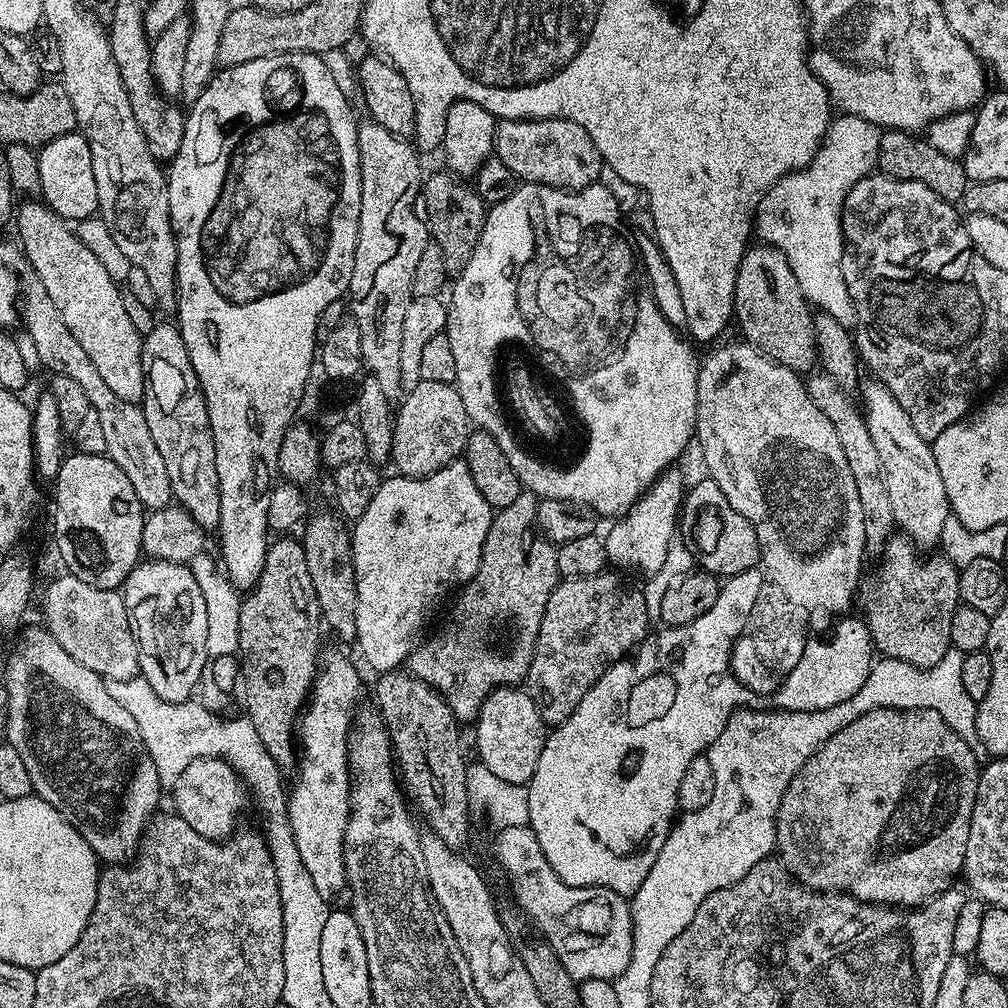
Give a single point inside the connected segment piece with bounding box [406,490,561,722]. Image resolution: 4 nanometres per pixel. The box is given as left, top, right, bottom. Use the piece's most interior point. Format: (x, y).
(488, 642)

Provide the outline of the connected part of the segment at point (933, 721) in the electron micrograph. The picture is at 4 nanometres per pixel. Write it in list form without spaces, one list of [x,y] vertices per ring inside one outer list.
[[[875,708],[866,714],[862,714],[854,722],[850,722],[850,726],[846,726],[842,730],[838,730],[838,734],[834,734],[821,748],[810,757],[802,766],[802,770],[798,770],[798,774],[790,782],[790,786],[786,790],[786,794],[782,794],[780,805],[778,806],[778,814],[776,815],[776,847],[778,859],[784,865],[793,880],[797,880],[799,884],[805,884],[807,888],[813,890],[835,890],[844,892],[848,896],[853,896],[856,900],[861,900],[864,904],[882,904],[885,906],[895,906],[897,908],[919,908],[920,905],[928,903],[933,896],[937,896],[939,892],[945,892],[947,888],[953,887],[957,883],[956,875],[959,877],[964,870],[964,859],[966,858],[967,839],[970,835],[971,814],[974,810],[976,791],[978,790],[982,764],[976,759],[976,755],[972,753],[972,745],[967,744],[957,732],[950,727],[942,718],[942,714],[938,714],[938,710],[926,710],[925,708]]]

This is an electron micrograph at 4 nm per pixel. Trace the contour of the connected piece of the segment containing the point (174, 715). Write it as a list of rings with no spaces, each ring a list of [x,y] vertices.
[[[141,675],[126,682],[109,680],[107,685],[118,706],[123,706],[134,722],[138,722],[142,742],[161,774],[167,773],[167,768],[179,773],[195,760],[227,761],[246,785],[247,791],[256,795],[256,804],[264,811],[263,819],[267,823],[274,825],[276,820],[288,817],[288,792],[286,780],[284,784],[280,777],[283,776],[282,769],[276,765],[274,758],[270,758],[266,746],[262,746],[262,738],[258,738],[258,730],[254,730],[247,718],[224,720],[228,718],[213,714],[199,702],[166,702],[154,694],[150,682],[146,682]]]

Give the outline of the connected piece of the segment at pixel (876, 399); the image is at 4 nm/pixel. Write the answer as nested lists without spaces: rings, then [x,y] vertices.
[[[868,378],[868,381],[862,384],[859,388],[861,387],[860,394],[864,398],[864,404],[862,400],[864,421],[870,430],[870,439],[874,441],[874,446],[878,450],[878,458],[882,458],[882,474],[886,478],[886,490],[890,493],[890,510],[894,510],[895,527],[907,536],[917,549],[935,549],[940,544],[943,527],[950,519],[950,509],[946,498],[946,486],[942,486],[942,474],[938,474],[938,462],[934,462],[931,443],[919,436],[914,426],[910,426],[910,418],[906,418],[906,410],[898,406],[898,398],[890,394],[890,390],[882,381]]]

